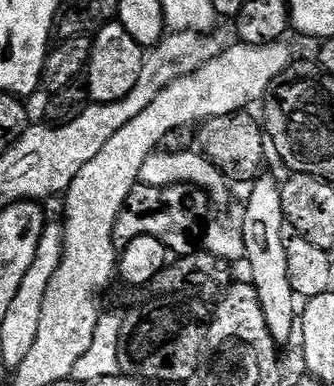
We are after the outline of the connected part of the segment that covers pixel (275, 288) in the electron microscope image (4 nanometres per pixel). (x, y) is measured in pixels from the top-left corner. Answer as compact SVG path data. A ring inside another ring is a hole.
M262 175L253 182L250 198L246 201L246 210L242 213L240 232L246 248L245 264L250 264L252 284L260 299L264 319L274 342L282 343L296 333L296 294L288 279L288 257L286 255L286 237L282 229L287 228L286 216L282 210L282 187L279 178Z

